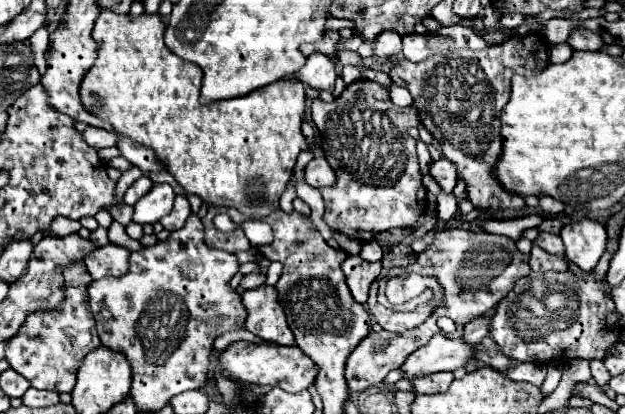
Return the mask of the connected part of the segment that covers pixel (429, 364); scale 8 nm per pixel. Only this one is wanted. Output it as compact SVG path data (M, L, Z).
M442 334L430 338L430 342L418 348L406 362L402 364L402 378L414 380L420 376L428 376L434 372L452 372L462 368L474 356L474 346L468 346L462 340L452 340Z

